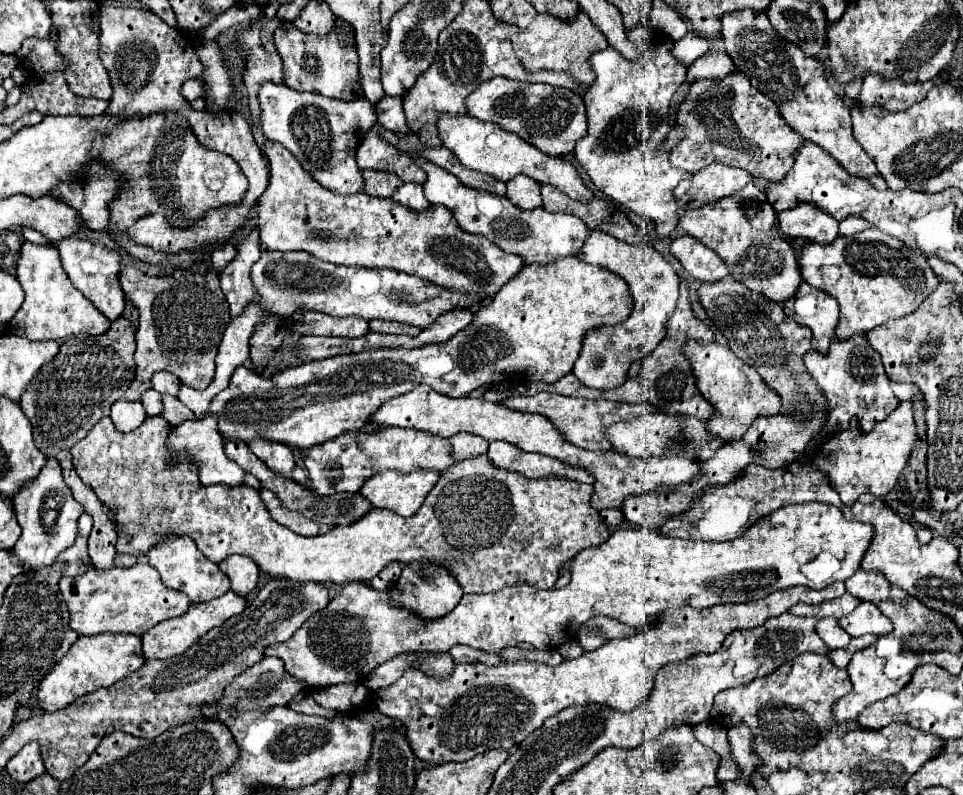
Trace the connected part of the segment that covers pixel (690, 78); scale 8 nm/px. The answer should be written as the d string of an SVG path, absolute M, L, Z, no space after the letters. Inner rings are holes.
M708 51L698 61L694 61L694 65L688 67L686 83L690 85L690 83L694 83L698 79L720 81L720 79L728 77L734 71L736 71L736 67L734 67L732 59L724 51Z

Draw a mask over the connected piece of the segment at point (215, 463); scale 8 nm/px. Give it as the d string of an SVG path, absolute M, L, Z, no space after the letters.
M208 415L204 419L192 419L192 421L184 421L178 427L170 429L170 437L168 437L168 447L170 447L170 457L178 457L180 453L188 453L190 461L194 461L194 465L198 467L198 481L206 487L206 485L242 485L244 479L244 471L230 461L224 455L224 443L222 443L222 435L218 433L218 417Z

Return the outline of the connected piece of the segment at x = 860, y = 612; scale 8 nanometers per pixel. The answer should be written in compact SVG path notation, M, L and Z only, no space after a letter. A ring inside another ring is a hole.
M860 603L854 613L838 619L838 625L850 635L850 637L860 637L866 633L874 635L886 635L892 629L892 621L876 607L870 603Z

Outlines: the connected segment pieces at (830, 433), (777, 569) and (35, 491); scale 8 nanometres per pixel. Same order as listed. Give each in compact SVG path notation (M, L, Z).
M854 335L850 339L834 339L830 343L830 349L826 353L818 351L808 351L804 357L806 369L810 375L822 385L826 397L828 397L828 415L834 419L834 423L825 423L822 431L814 435L814 439L808 443L812 447L821 447L828 442L838 431L846 429L852 417L860 419L860 427L864 431L870 431L876 423L884 421L896 407L898 399L892 393L890 379L884 371L884 365L880 361L880 353L874 351L866 339L866 335Z
M822 503L780 507L760 517L742 537L724 543L664 537L660 531L654 533L648 529L616 529L608 541L598 547L588 547L574 557L570 567L572 579L566 587L534 589L530 585L514 585L488 595L464 593L460 605L438 621L428 621L410 609L390 605L390 595L386 591L376 591L366 583L346 583L344 589L322 611L314 613L288 641L270 645L264 655L280 657L292 677L304 679L314 687L328 687L338 683L362 683L378 665L408 651L450 651L450 647L458 643L488 653L498 653L504 647L520 643L530 643L536 649L556 649L566 643L566 637L576 635L578 625L598 615L642 629L670 607L688 605L708 609L720 603L748 603L796 585L824 589L834 581L846 581L854 575L872 537L874 527L870 523L844 519L838 507Z
M48 457L40 475L32 481L26 481L22 489L14 495L14 513L22 527L22 535L14 545L14 553L28 565L30 569L42 569L58 557L64 549L74 545L76 541L76 523L84 513L82 505L74 501L68 485L62 479L62 469L54 457Z

